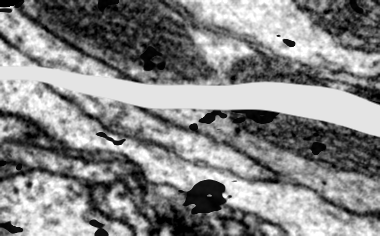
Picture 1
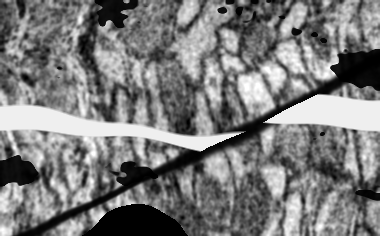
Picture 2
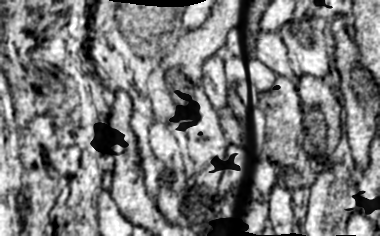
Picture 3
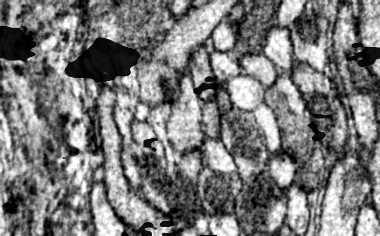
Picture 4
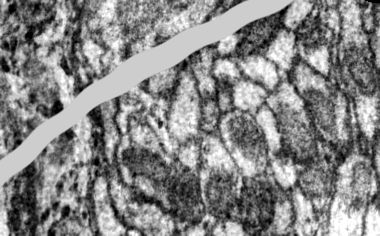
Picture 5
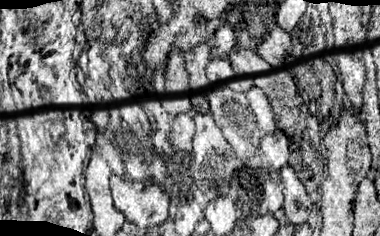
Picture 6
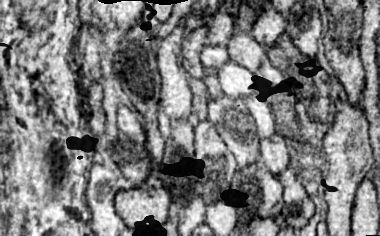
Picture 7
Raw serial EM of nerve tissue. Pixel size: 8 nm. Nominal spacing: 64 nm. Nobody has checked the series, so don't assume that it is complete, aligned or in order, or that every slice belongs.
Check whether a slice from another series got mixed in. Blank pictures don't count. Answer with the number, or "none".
1

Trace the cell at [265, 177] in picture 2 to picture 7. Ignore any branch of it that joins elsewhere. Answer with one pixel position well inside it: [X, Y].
[274, 152]

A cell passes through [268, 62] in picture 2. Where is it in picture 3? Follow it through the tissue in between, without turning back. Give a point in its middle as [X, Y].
[263, 79]

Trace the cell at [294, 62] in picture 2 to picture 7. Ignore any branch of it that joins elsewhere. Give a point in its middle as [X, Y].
[270, 25]

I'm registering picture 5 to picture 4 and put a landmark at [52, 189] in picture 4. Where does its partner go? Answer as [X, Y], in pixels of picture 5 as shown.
[56, 195]

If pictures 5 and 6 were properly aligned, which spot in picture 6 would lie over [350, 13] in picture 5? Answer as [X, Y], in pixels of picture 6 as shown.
[346, 17]

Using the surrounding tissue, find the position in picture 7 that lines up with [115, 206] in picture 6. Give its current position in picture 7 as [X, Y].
[116, 213]

